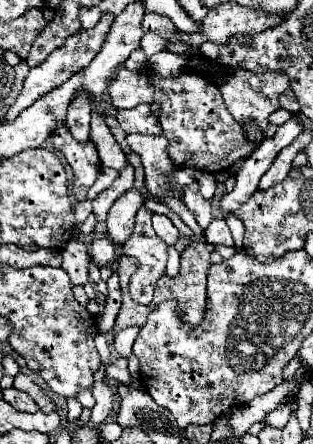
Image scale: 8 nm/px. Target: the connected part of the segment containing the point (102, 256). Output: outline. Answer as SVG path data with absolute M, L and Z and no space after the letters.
M97 236L91 244L91 260L101 268L101 266L113 266L115 262L115 246L111 238L107 236Z

